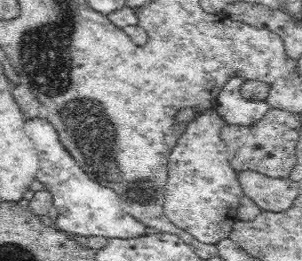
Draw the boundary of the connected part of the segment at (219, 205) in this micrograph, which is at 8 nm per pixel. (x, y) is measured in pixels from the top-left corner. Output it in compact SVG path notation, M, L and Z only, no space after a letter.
M215 108L199 113L197 120L189 122L181 138L175 142L175 146L169 152L168 176L165 186L162 186L163 210L166 217L177 227L186 230L205 244L215 244L223 238L228 238L231 225L235 220L236 208L239 200L244 195L239 176L231 169L228 161L228 152L225 142L219 136L219 130L223 126L223 118Z

